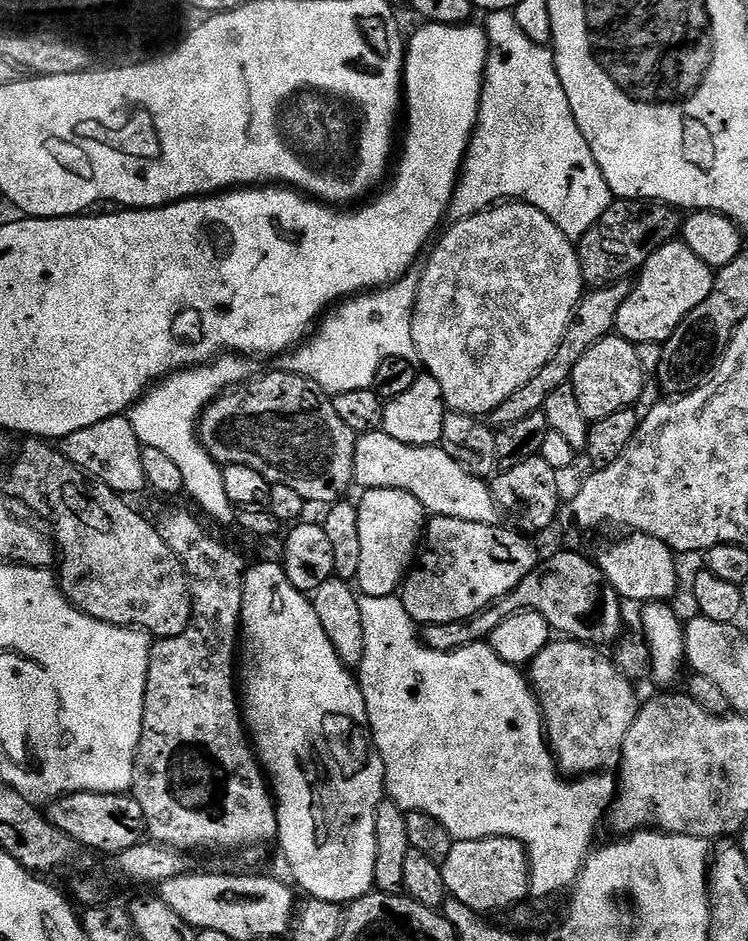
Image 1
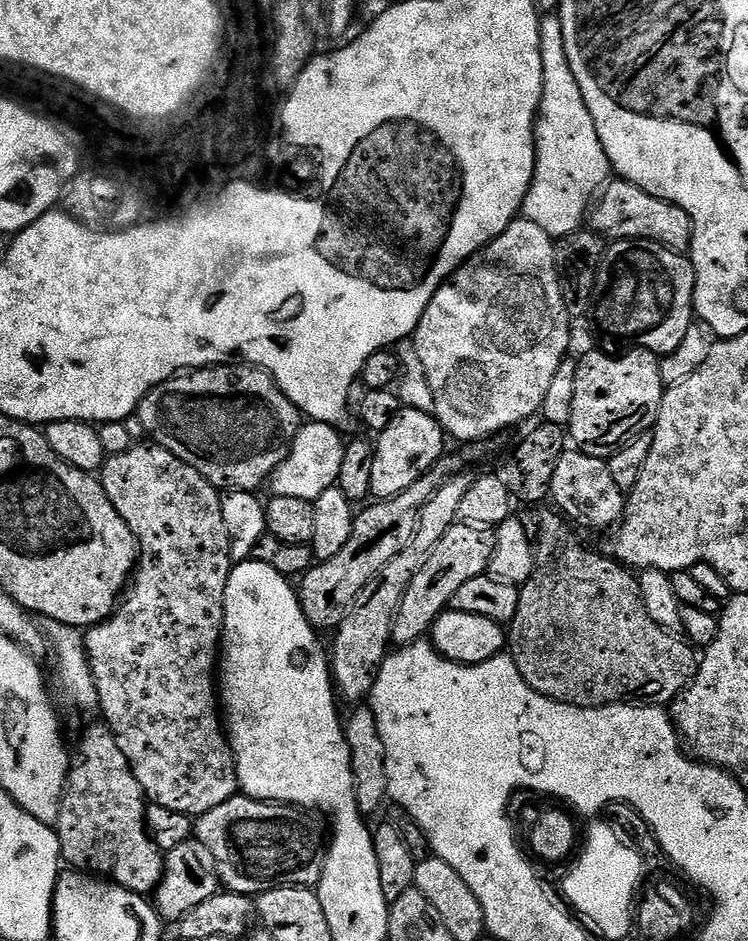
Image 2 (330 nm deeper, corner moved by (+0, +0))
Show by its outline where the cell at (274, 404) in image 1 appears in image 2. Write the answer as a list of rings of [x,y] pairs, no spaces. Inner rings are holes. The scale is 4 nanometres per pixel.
[[[217,366],[197,368],[190,372],[174,376],[144,395],[138,409],[138,419],[151,443],[165,448],[174,458],[186,462],[202,478],[206,478],[218,490],[230,492],[256,492],[269,483],[276,467],[286,455],[285,445],[271,444],[268,439],[276,432],[276,424],[284,432],[293,431],[296,419],[301,419],[299,408],[289,402],[284,393],[276,387],[269,372],[259,366]]]

